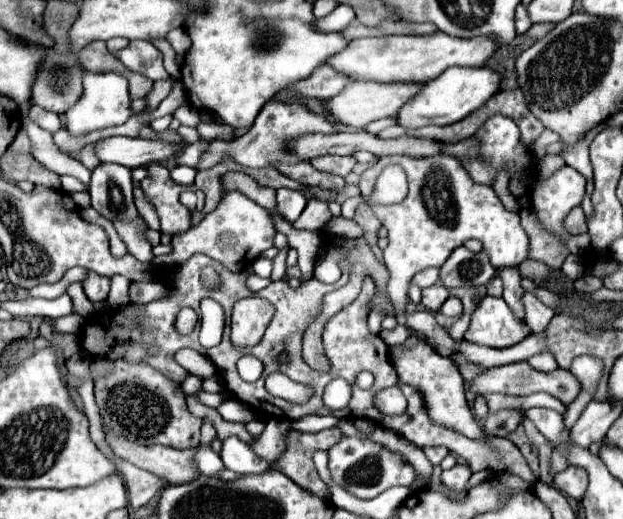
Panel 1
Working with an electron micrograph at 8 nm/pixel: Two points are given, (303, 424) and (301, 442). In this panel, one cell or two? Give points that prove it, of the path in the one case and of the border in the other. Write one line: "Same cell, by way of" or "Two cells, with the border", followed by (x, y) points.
Two cells, with the border (292, 430), (302, 432), (319, 432), (323, 429), (337, 426)

